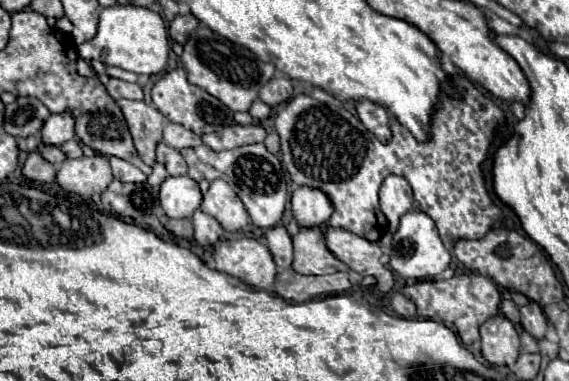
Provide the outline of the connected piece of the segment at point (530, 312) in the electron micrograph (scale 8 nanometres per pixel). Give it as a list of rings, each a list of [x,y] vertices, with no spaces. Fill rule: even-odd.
[[[532,302],[528,306],[522,306],[520,308],[520,320],[522,320],[522,326],[534,336],[534,338],[544,338],[546,336],[546,330],[548,330],[548,320],[542,312],[542,308]]]

